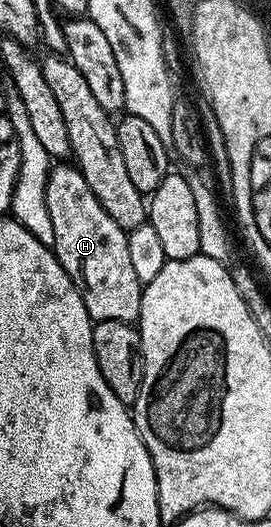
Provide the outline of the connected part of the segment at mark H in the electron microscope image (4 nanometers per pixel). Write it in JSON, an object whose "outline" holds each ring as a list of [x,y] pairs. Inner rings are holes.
{"outline":[[[51,165],[46,199],[48,200],[48,216],[52,216],[54,255],[60,260],[64,272],[68,272],[68,276],[76,284],[84,300],[84,308],[88,308],[90,319],[94,322],[116,320],[131,324],[137,323],[140,316],[143,284],[136,278],[135,269],[132,268],[131,253],[128,252],[127,231],[122,230],[120,224],[116,224],[116,220],[108,216],[108,212],[104,212],[100,200],[96,200],[92,188],[88,188],[88,180],[84,180],[77,165]]]}

